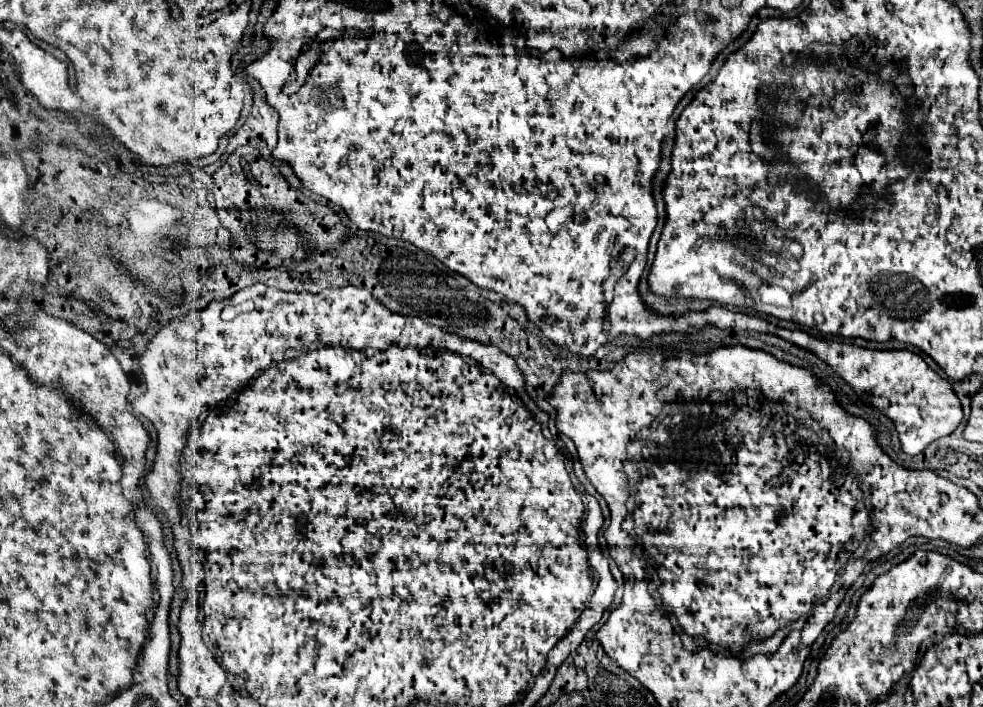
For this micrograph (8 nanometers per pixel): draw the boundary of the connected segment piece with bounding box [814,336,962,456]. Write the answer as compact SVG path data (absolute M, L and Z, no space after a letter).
M814 336L814 352L826 360L858 396L888 398L890 404L886 416L896 424L902 450L910 456L924 452L934 440L952 434L962 422L962 406L952 384L928 368L928 364L912 350L870 350Z

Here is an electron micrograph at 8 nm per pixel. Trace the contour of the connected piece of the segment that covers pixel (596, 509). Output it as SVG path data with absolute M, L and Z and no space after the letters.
M591 499L587 504L588 514L584 518L584 534L598 534L604 518L600 506L596 506L596 499Z

